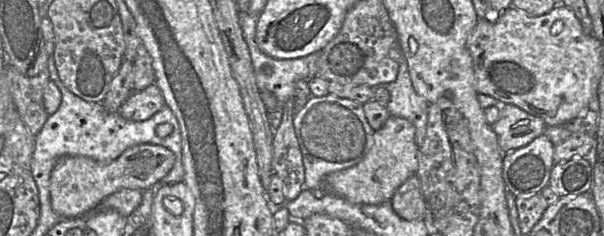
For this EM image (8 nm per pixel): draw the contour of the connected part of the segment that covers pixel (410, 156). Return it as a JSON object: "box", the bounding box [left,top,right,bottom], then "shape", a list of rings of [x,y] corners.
{"box":[324,115,419,205],"shape":[[[390,115],[373,135],[373,144],[358,164],[328,174],[324,179],[325,191],[331,191],[348,202],[378,205],[391,200],[396,190],[412,175],[417,175],[419,147],[415,143],[415,127],[407,119]]]}

